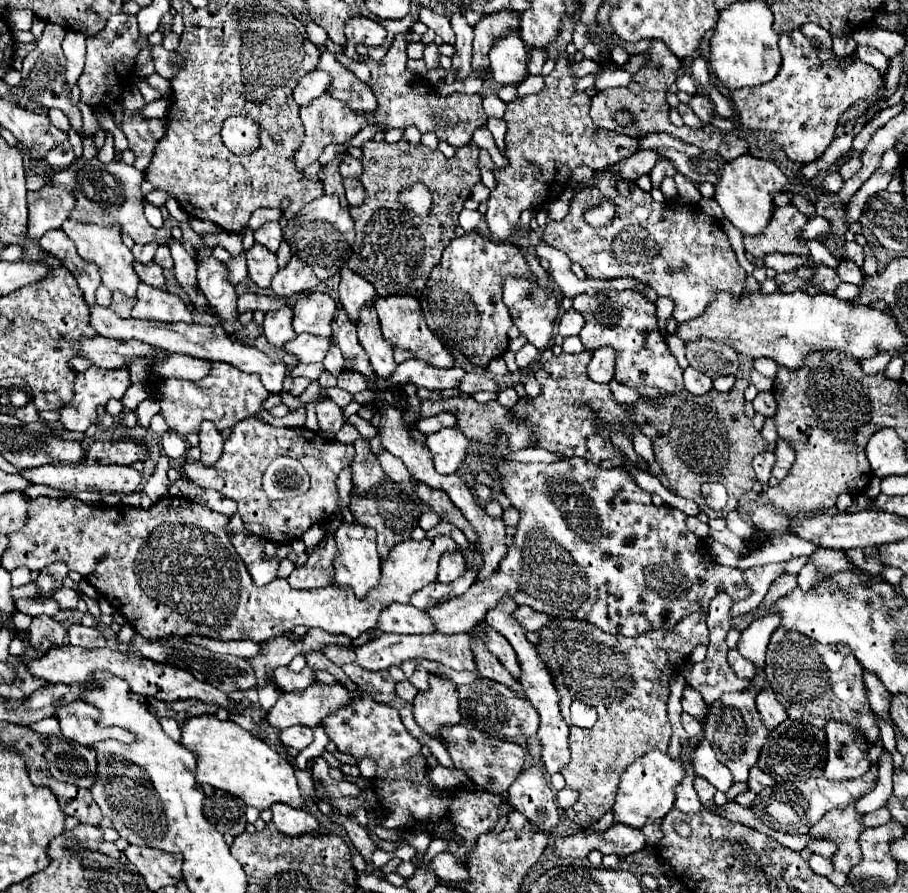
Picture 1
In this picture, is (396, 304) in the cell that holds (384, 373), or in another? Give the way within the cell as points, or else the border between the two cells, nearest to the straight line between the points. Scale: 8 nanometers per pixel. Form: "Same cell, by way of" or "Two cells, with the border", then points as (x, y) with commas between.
Two cells, with the border (374, 304), (374, 308), (377, 312), (378, 322), (381, 327), (383, 337), (391, 341), (391, 343), (393, 344), (394, 358), (398, 364)

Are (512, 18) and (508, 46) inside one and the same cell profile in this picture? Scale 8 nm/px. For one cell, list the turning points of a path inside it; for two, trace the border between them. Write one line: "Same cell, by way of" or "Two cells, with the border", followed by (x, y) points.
Two cells, with the border (489, 74), (490, 61), (488, 54), (491, 45), (494, 45), (496, 40), (500, 40), (501, 37), (507, 36), (509, 33), (518, 33)

